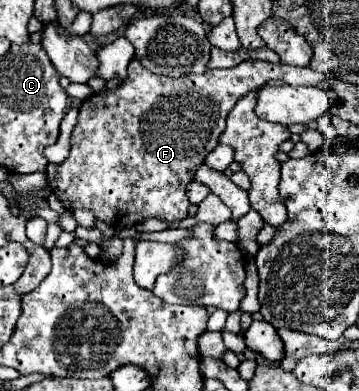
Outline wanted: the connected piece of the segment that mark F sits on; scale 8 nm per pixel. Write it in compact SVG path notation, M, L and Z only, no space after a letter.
M132 59L132 63L134 67L128 67L128 77L116 89L94 93L84 99L78 123L72 131L72 149L68 159L58 165L48 165L46 169L48 187L60 199L64 209L90 209L100 221L116 229L134 227L148 217L180 221L188 215L190 201L186 197L186 185L194 179L194 173L204 163L206 155L218 145L218 137L226 127L230 109L248 91L262 89L270 79L280 79L288 85L318 85L328 77L320 71L312 71L310 67L244 61L232 69L208 69L202 75L184 75L174 79L150 73L138 63L138 59Z

